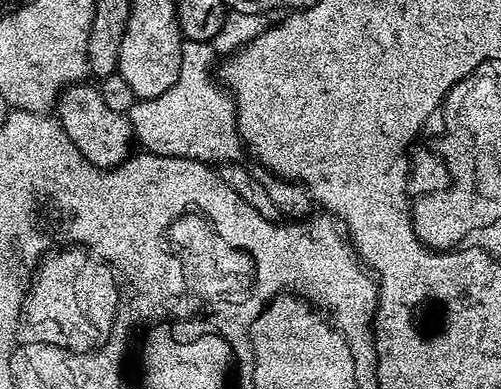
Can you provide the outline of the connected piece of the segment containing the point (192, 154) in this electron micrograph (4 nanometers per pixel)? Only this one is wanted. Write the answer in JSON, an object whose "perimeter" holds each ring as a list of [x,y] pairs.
{"perimeter":[[[206,41],[191,42],[190,63],[185,63],[178,71],[178,83],[154,99],[137,100],[130,120],[135,130],[135,140],[139,144],[141,141],[147,152],[156,157],[203,161],[205,165],[213,167],[245,160],[244,141],[240,138],[236,122],[236,102],[215,76],[208,77],[212,64],[213,69],[217,64],[212,48]]]}

